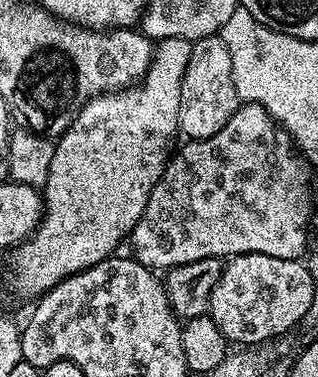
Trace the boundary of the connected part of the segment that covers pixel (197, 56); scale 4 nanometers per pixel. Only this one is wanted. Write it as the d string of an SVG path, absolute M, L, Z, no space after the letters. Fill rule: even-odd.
M221 34L193 40L188 69L184 69L180 85L179 132L183 136L186 134L187 140L212 137L220 133L224 125L228 125L228 117L236 113L239 105L240 92L232 65L232 53L228 53L228 45L224 45Z

